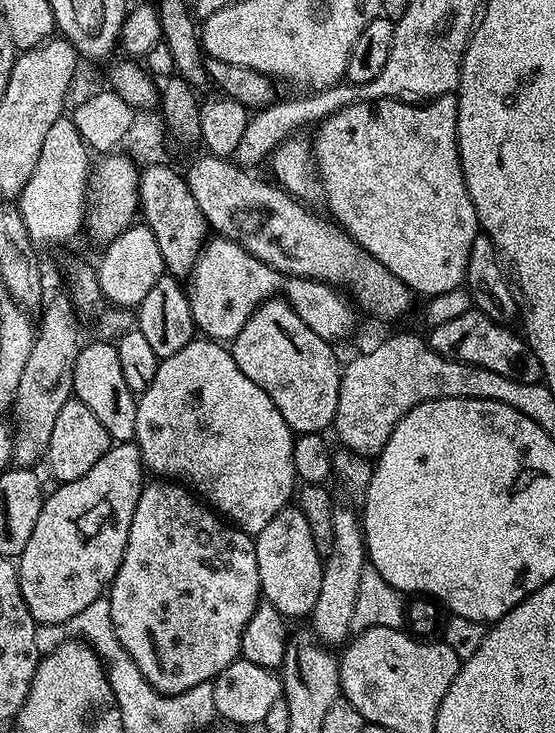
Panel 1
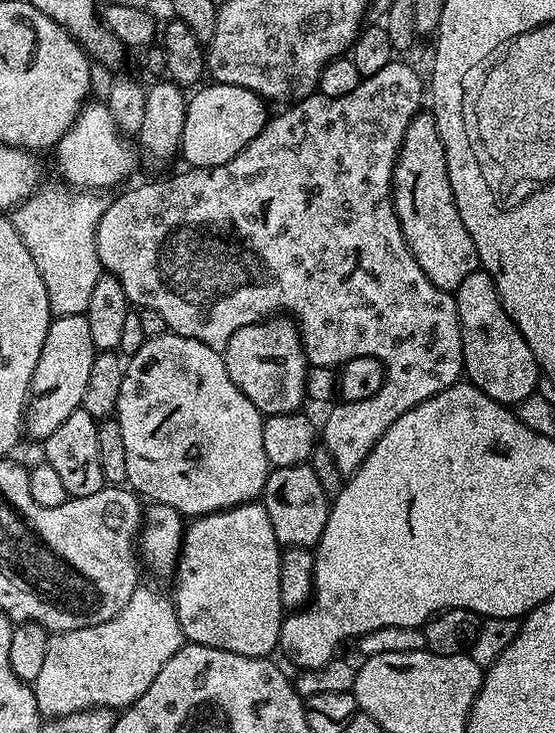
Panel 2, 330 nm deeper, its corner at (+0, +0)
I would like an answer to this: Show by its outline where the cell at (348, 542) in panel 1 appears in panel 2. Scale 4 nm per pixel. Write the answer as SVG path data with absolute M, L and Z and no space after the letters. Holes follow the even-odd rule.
M393 62L382 66L378 74L363 77L360 85L350 94L341 96L325 96L313 94L304 100L297 100L285 112L271 117L258 135L243 148L230 162L213 168L188 168L169 180L160 180L157 184L140 184L129 192L121 194L117 200L109 203L102 214L96 231L96 249L100 259L100 267L105 273L115 274L122 282L122 290L126 290L129 305L137 309L149 308L158 310L166 322L168 332L185 336L191 340L202 342L206 346L223 350L230 342L234 330L242 330L242 326L259 324L273 314L287 314L294 318L300 330L300 340L304 343L304 353L314 368L331 368L342 366L350 358L369 356L379 360L386 369L384 385L380 387L379 396L371 396L358 406L333 407L322 424L322 447L334 458L334 466L338 466L341 477L353 476L366 462L370 450L414 406L434 398L442 390L457 383L464 372L464 351L462 350L462 334L460 319L456 309L456 298L451 292L444 292L426 278L426 274L418 266L414 254L406 246L400 223L396 217L396 208L392 204L392 171L400 153L406 130L417 112L421 111L420 99L426 96L425 81L417 74L411 63Z

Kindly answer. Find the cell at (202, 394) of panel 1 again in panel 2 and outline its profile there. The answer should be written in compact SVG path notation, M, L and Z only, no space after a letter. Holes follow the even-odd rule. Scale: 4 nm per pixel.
M165 334L153 340L145 339L143 346L124 364L124 377L114 418L120 424L122 442L126 442L127 483L131 491L139 494L145 501L170 506L185 518L199 518L209 516L212 512L222 512L226 508L236 508L240 504L251 504L263 493L264 483L270 471L266 449L262 447L265 417L254 406L254 402L250 402L250 398L246 398L246 394L242 394L242 390L238 390L238 386L230 382L230 374L226 374L223 355L217 349L175 334Z

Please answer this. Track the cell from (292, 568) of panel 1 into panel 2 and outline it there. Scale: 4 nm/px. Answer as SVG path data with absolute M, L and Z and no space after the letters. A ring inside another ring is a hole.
M311 463L272 468L264 483L262 503L270 518L274 538L284 548L315 549L320 543L322 530L326 530L330 498L322 490Z

